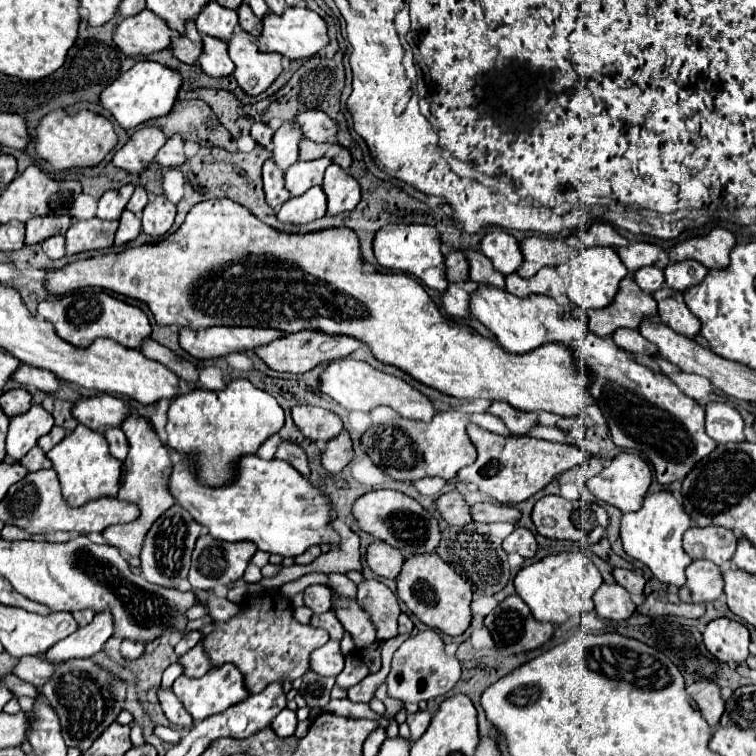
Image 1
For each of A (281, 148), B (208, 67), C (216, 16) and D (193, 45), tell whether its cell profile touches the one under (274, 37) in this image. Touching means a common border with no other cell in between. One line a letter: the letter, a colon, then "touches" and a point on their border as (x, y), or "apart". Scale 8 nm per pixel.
A: apart
B: apart
C: apart
D: apart

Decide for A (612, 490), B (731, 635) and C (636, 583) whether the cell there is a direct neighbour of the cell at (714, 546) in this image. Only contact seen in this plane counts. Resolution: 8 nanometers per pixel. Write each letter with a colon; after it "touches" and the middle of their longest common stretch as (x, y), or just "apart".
A: apart
B: apart
C: apart

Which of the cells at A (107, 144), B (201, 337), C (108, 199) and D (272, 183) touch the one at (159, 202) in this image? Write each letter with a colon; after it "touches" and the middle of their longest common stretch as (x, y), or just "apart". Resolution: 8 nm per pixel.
A: apart
B: apart
C: apart
D: apart

